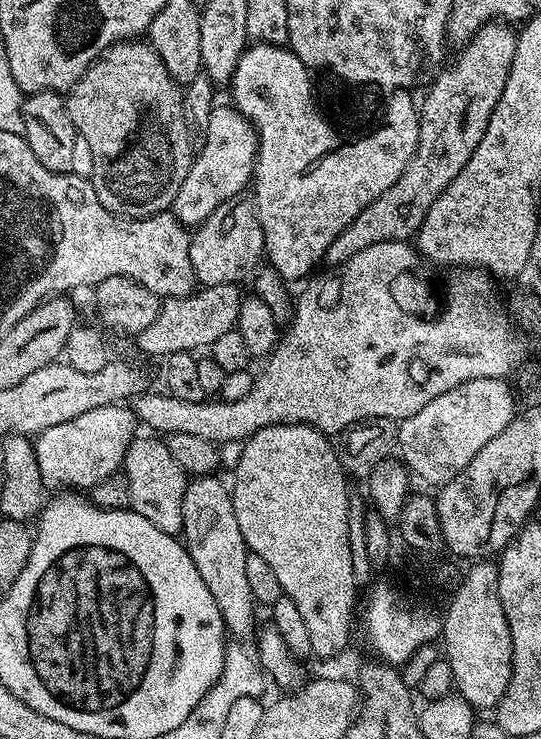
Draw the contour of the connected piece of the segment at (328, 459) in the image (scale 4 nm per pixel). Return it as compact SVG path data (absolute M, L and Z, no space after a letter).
M275 424L266 426L258 430L249 440L243 441L240 457L236 460L236 481L231 481L230 495L234 506L234 518L238 518L238 530L242 530L242 538L246 542L249 552L258 554L258 558L263 558L274 570L278 577L278 582L282 586L284 595L289 596L298 606L302 613L302 618L306 621L306 630L310 630L310 646L312 656L336 656L348 644L348 639L352 636L352 611L356 608L356 591L358 585L354 578L354 562L352 561L352 551L350 550L350 526L348 525L348 480L346 470L340 465L339 458L336 457L336 450L331 440L325 433L319 432L317 428L311 428L309 424Z

